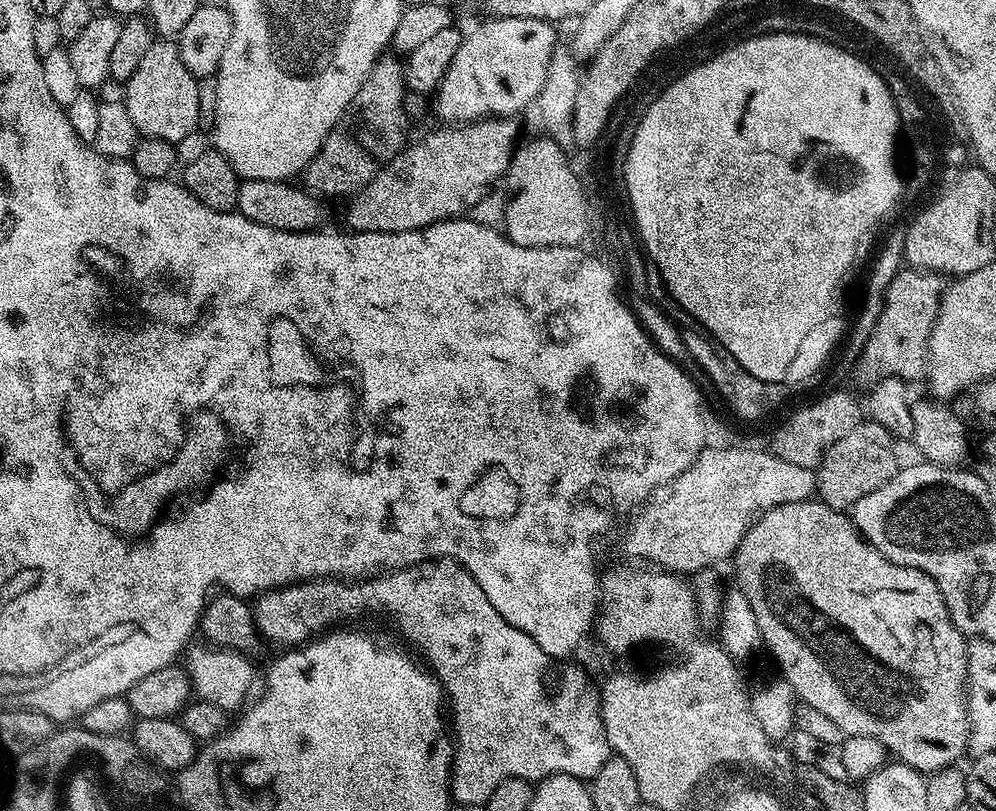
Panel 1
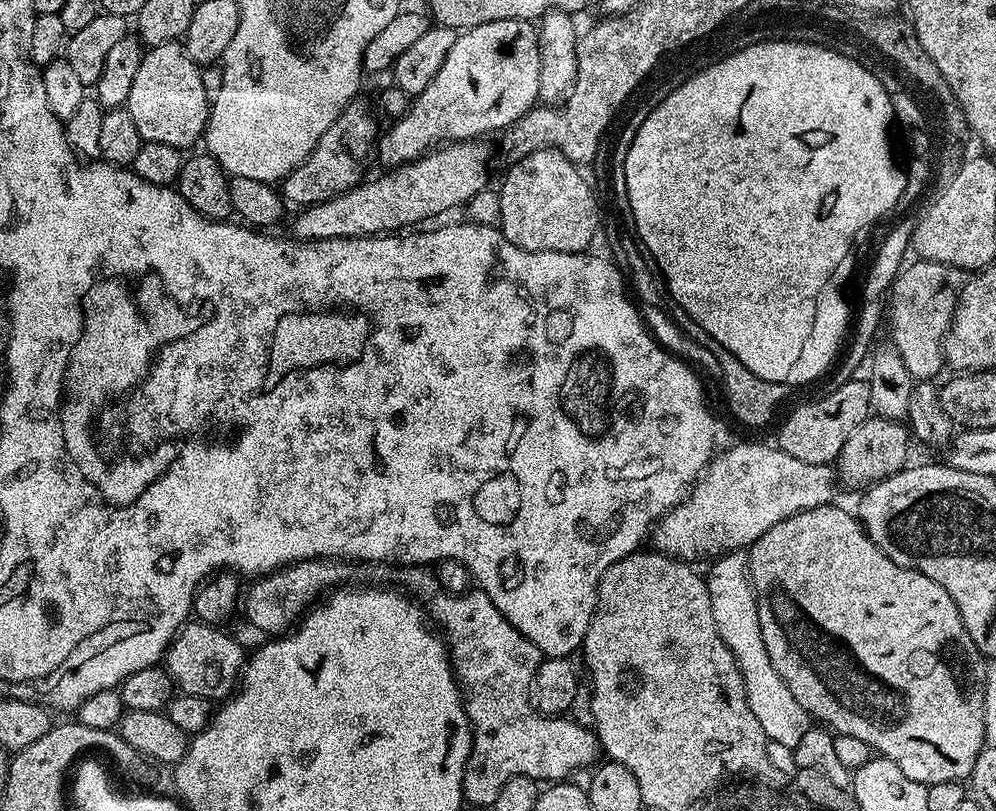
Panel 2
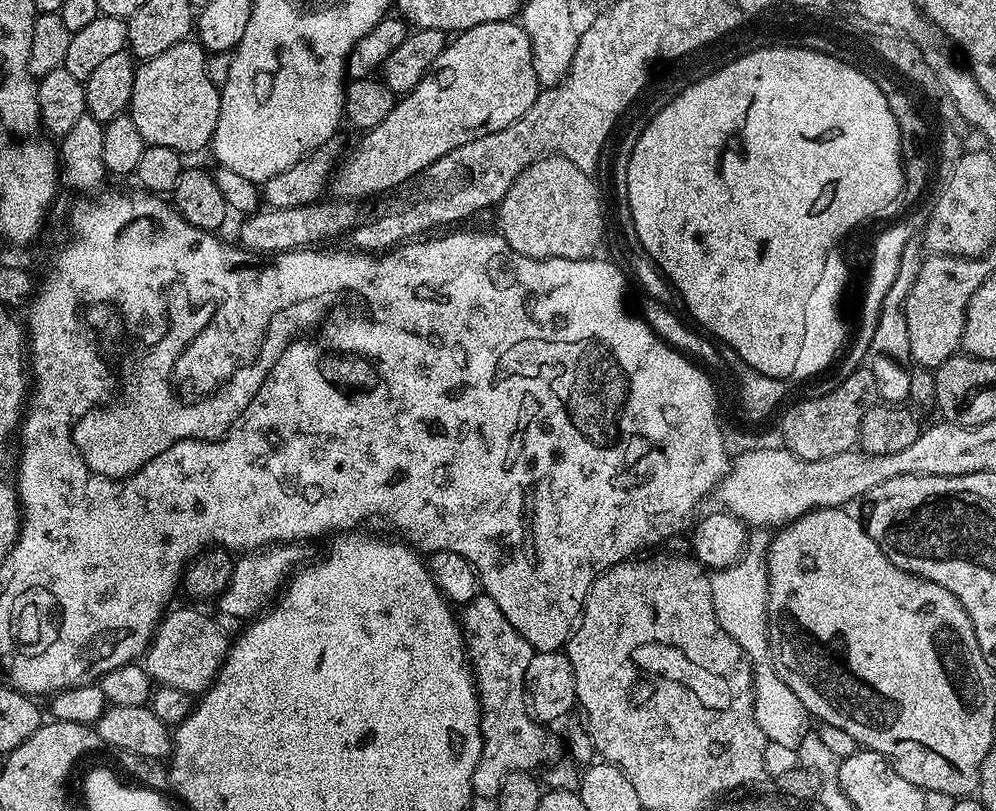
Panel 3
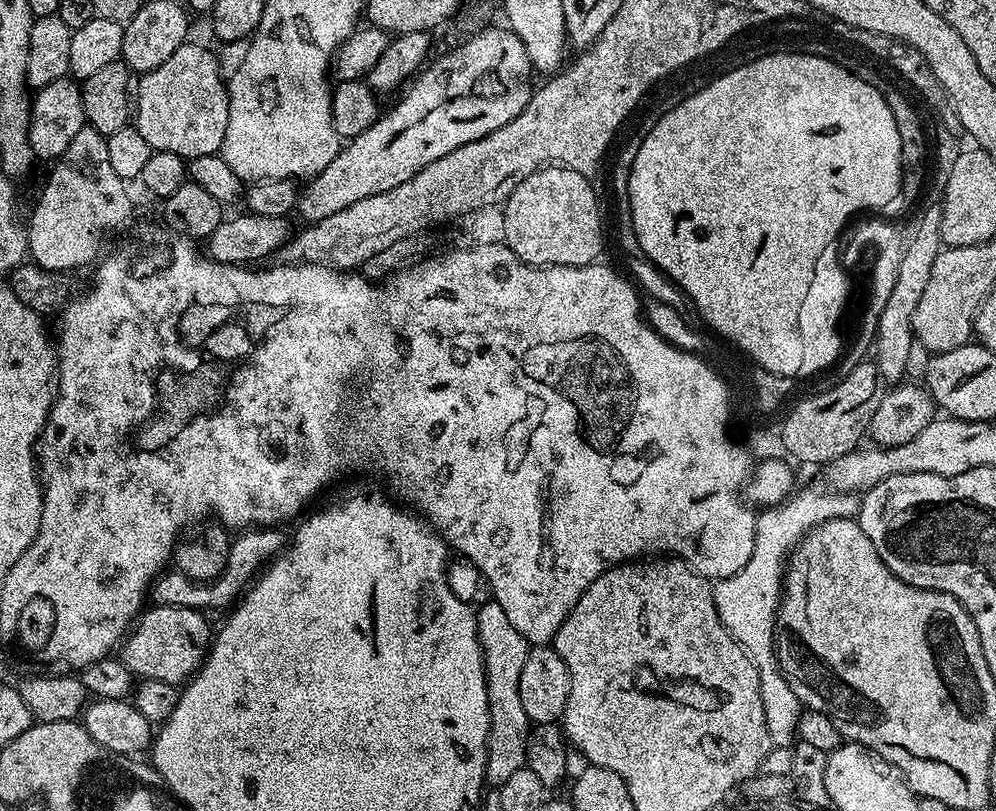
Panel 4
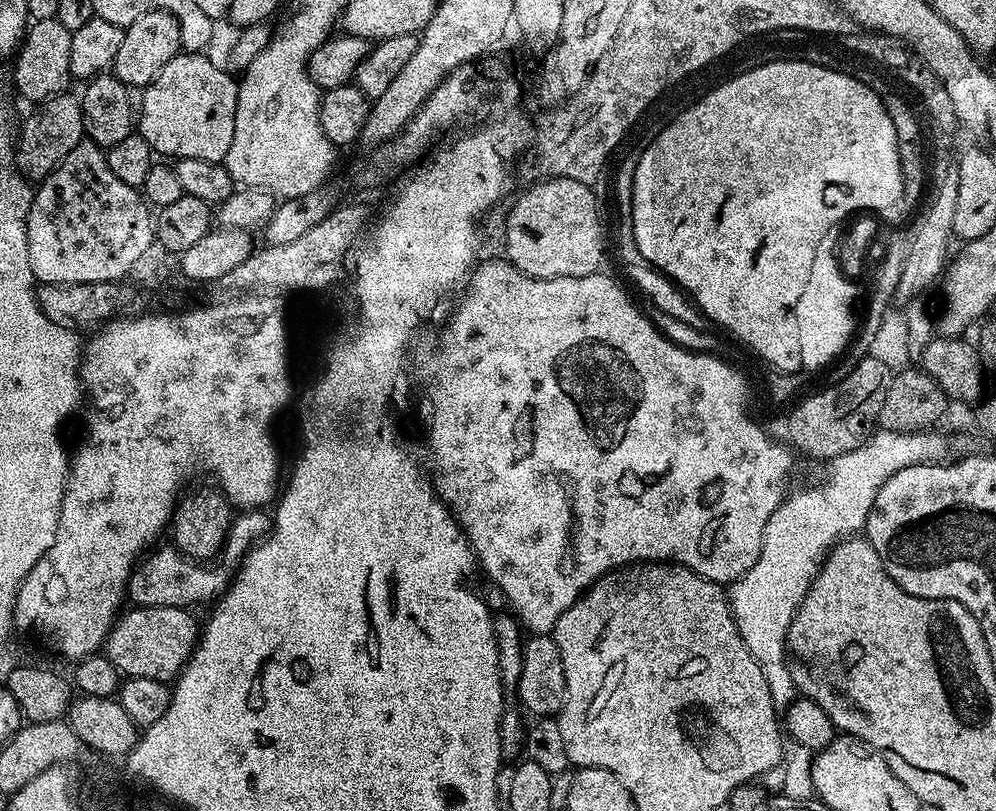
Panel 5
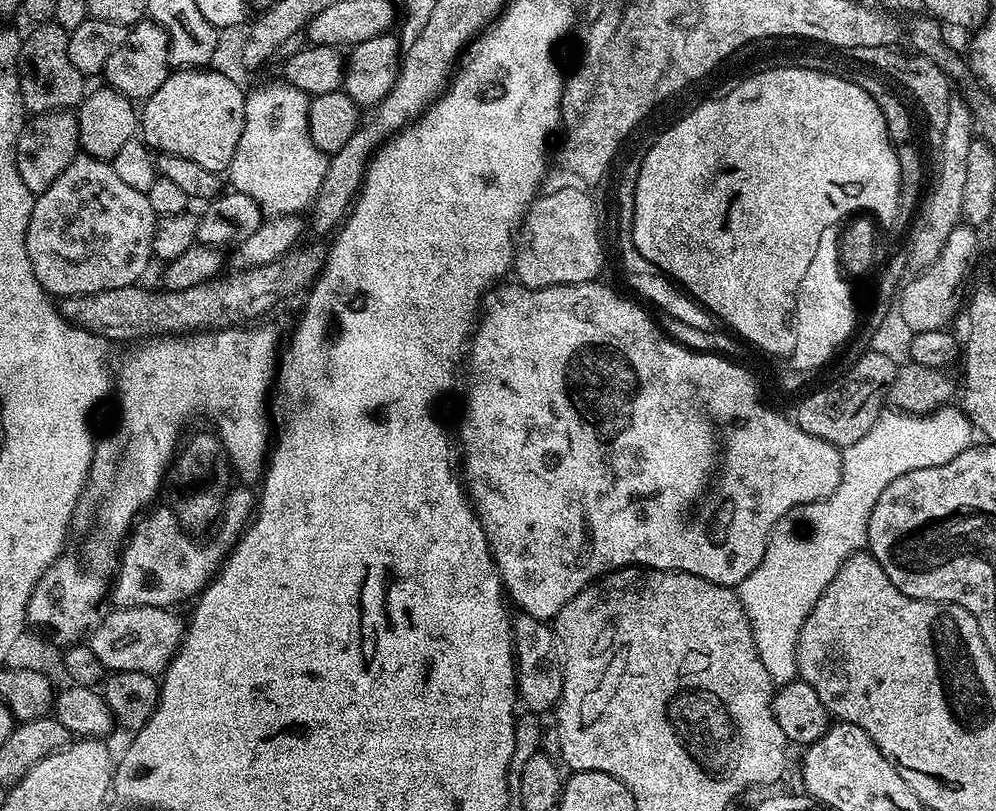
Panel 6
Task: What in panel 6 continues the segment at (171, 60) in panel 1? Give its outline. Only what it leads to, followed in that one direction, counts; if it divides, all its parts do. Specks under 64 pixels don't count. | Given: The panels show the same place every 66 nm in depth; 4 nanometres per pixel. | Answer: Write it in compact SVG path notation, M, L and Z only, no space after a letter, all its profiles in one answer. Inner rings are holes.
M205 66L169 71L166 82L162 82L162 86L158 86L158 90L154 90L154 94L143 101L138 128L144 143L157 153L169 152L178 158L190 158L190 162L198 162L198 166L206 166L206 170L223 173L234 158L234 150L238 150L238 138L242 138L242 126L246 118L246 92L226 73L211 72L212 70Z

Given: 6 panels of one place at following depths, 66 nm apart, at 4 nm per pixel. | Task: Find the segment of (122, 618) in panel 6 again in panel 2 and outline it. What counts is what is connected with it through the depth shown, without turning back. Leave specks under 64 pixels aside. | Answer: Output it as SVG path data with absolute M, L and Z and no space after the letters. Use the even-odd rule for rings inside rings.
M193 619L185 622L168 643L163 667L172 677L173 685L185 696L201 696L213 702L223 702L232 695L246 663L246 651L232 636L224 633L223 627L203 624Z

